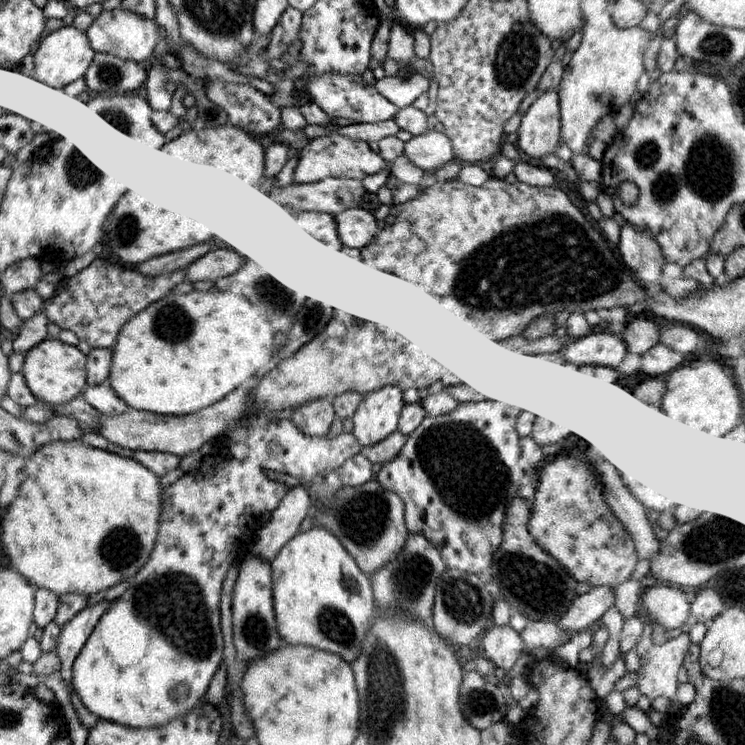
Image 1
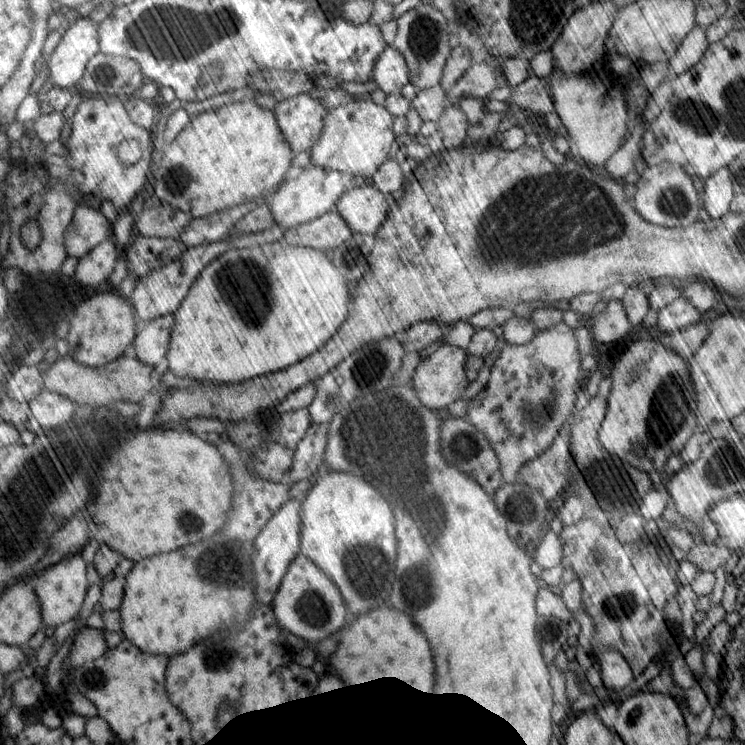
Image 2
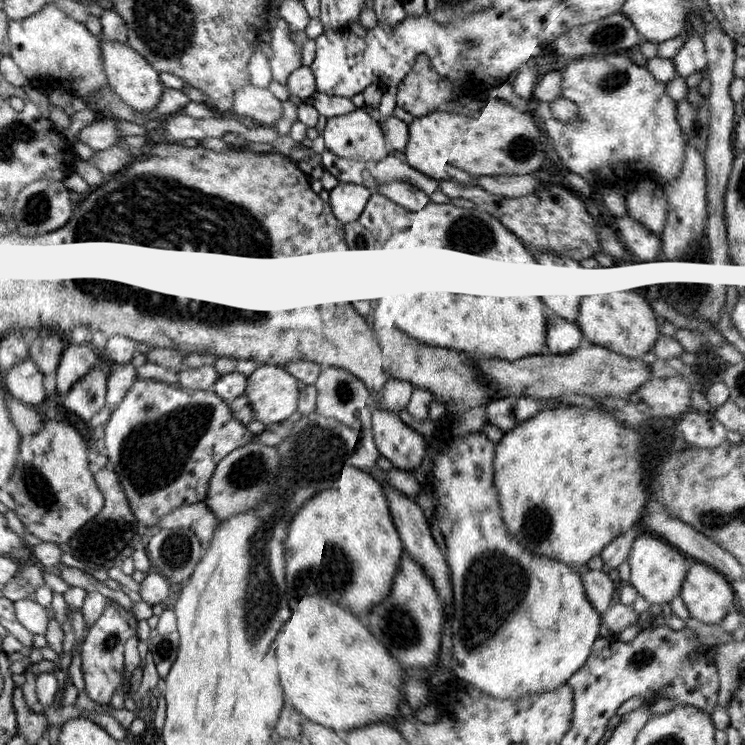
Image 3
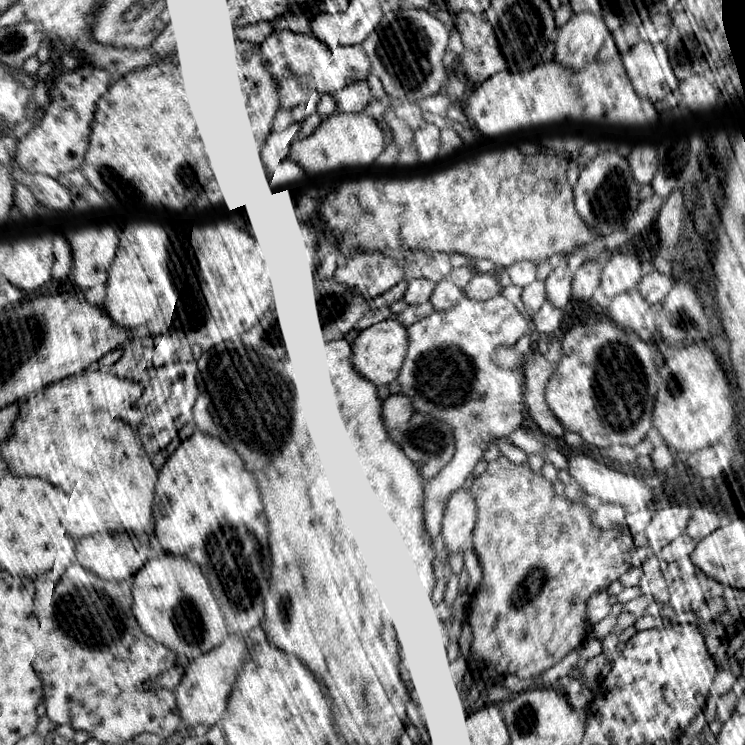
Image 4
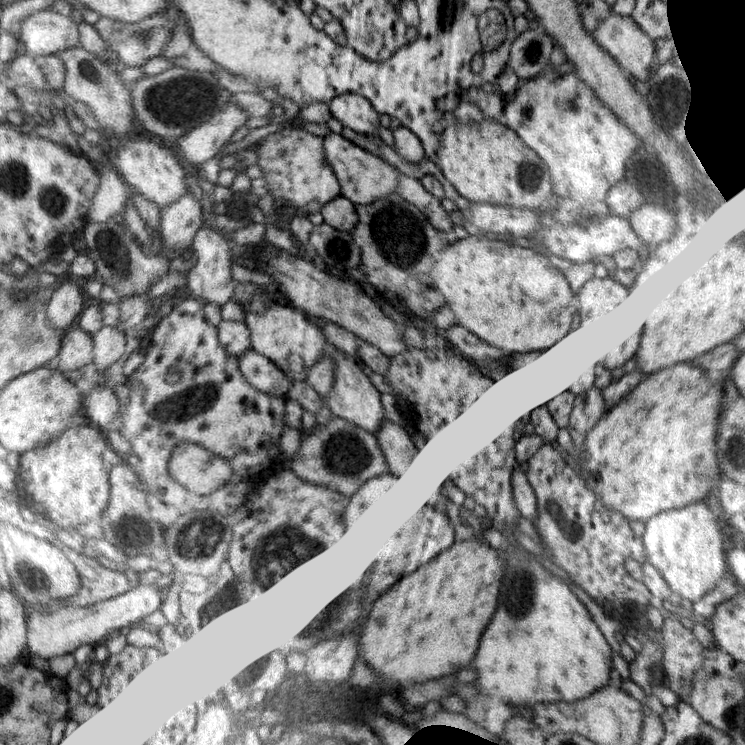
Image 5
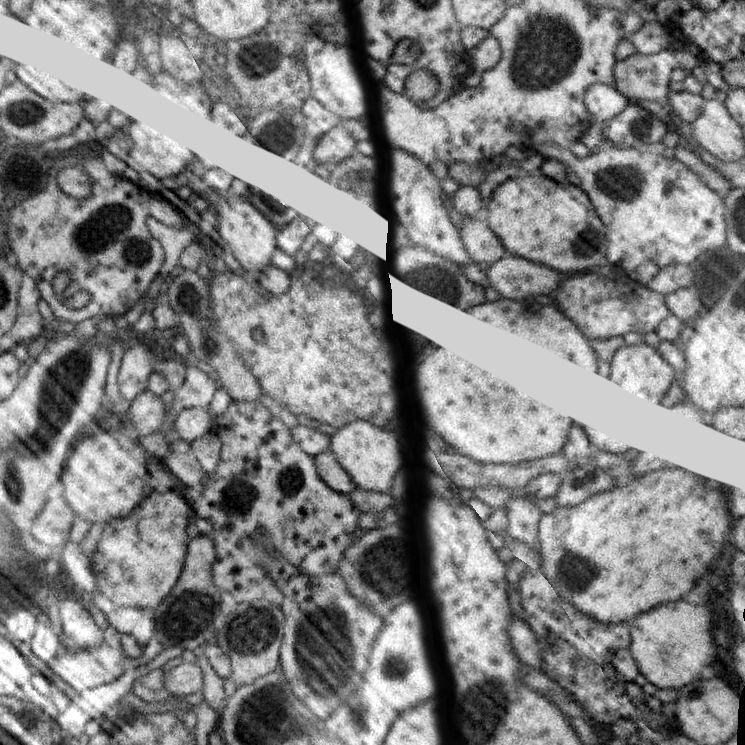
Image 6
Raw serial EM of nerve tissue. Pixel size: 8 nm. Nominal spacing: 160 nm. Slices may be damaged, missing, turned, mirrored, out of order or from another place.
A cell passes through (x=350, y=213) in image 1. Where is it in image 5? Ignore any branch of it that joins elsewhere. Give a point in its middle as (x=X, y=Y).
(x=342, y=214)

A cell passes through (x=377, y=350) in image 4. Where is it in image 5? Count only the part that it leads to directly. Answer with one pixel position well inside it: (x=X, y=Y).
(x=288, y=339)

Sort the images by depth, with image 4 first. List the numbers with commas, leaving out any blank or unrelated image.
4, 2, 3, 1, 6, 5

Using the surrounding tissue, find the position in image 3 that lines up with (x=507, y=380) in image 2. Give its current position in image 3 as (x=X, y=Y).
(x=194, y=417)

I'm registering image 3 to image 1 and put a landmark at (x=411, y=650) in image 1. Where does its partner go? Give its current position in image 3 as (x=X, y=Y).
(x=223, y=602)

